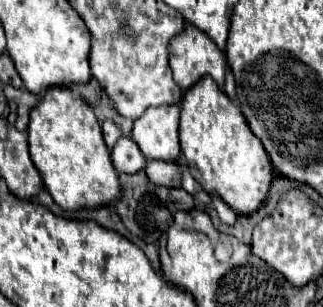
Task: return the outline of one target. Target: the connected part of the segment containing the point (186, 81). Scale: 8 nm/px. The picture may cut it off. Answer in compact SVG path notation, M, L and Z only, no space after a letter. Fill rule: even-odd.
M191 24L169 42L169 66L183 92L203 76L211 76L223 88L225 56L207 34Z

